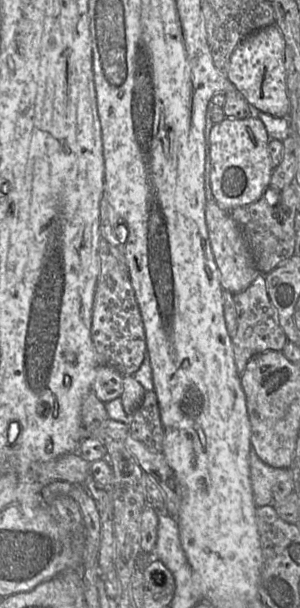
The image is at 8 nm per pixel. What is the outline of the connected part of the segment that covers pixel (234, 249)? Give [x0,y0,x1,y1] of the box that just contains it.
[205,175,261,294]

